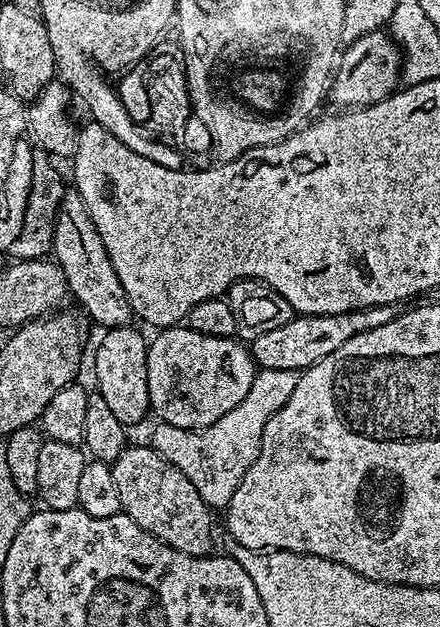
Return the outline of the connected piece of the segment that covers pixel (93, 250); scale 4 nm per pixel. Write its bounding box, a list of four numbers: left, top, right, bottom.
[52,191,136,329]

